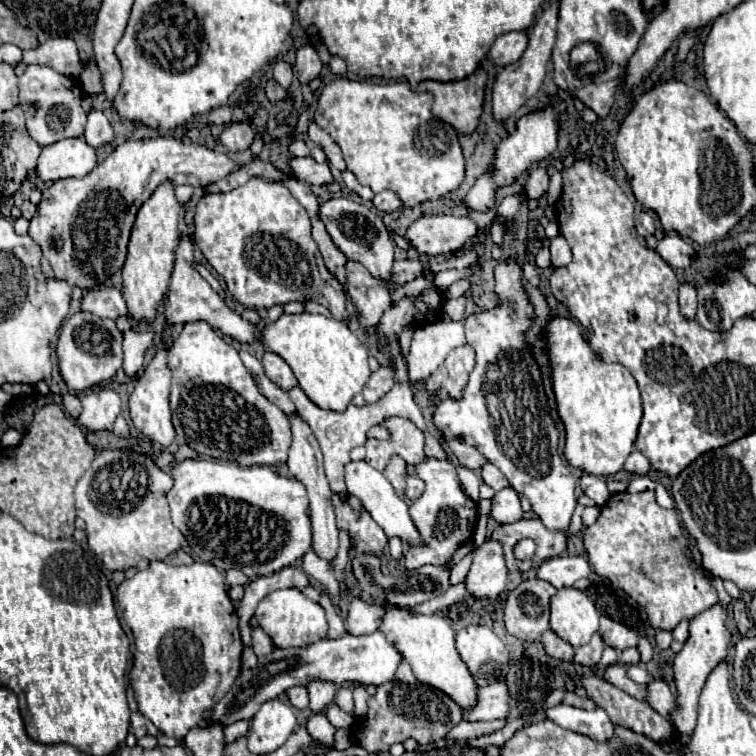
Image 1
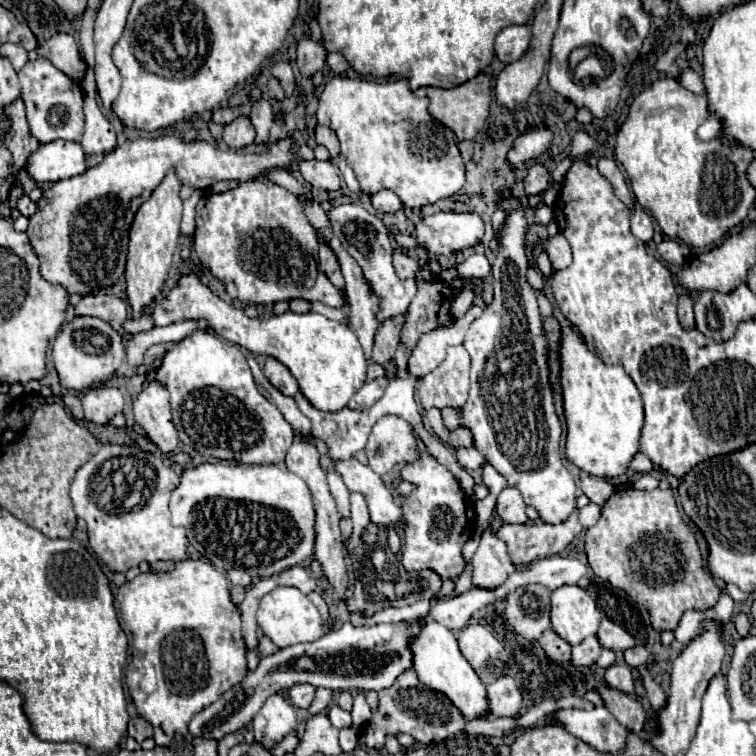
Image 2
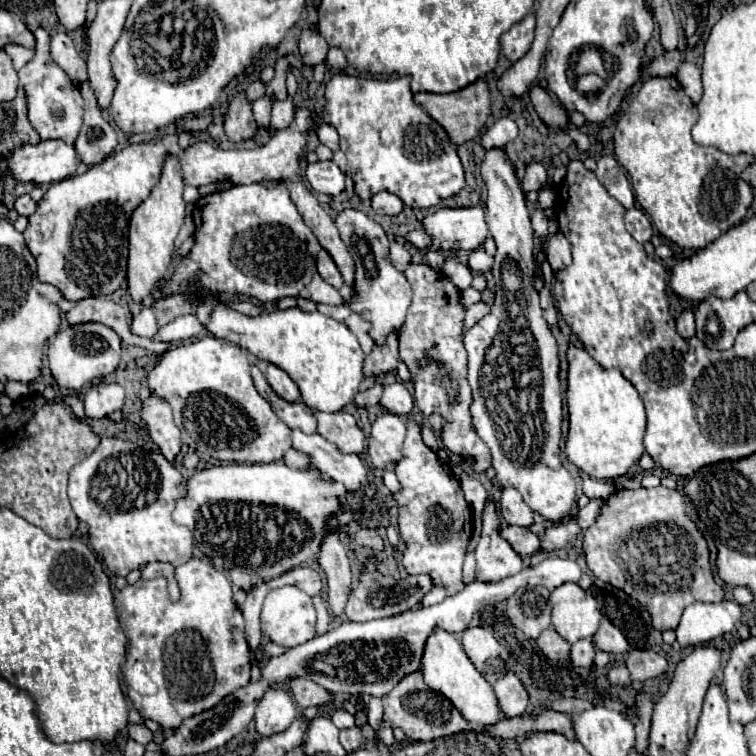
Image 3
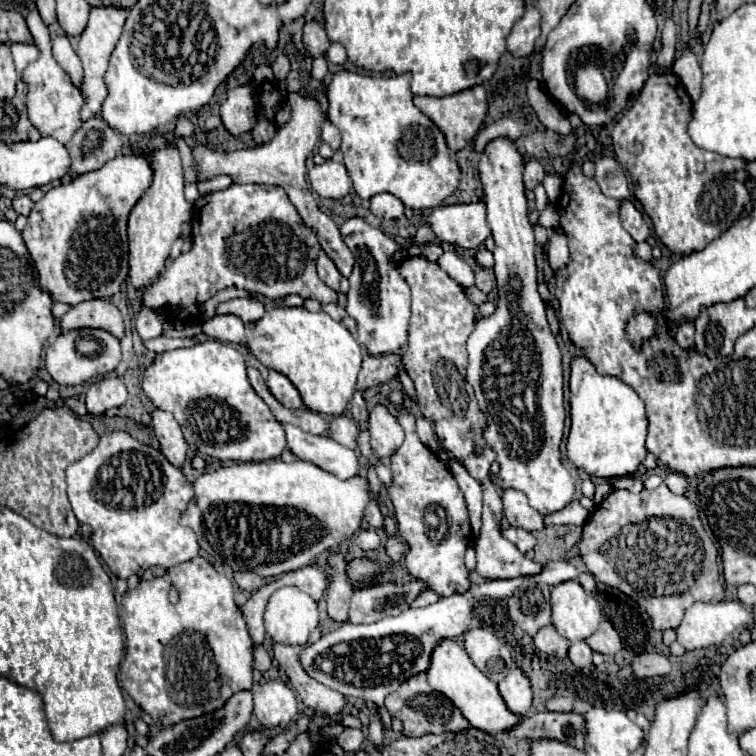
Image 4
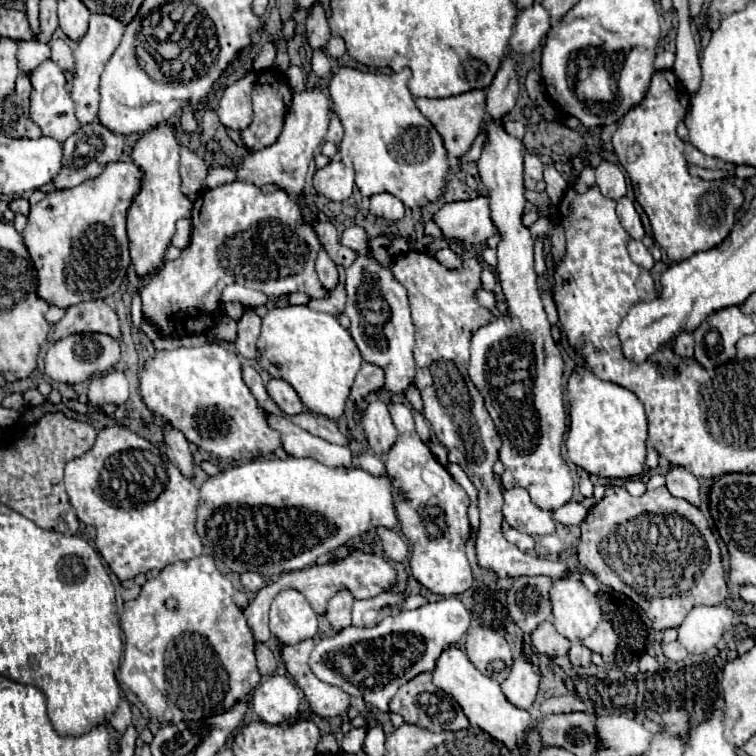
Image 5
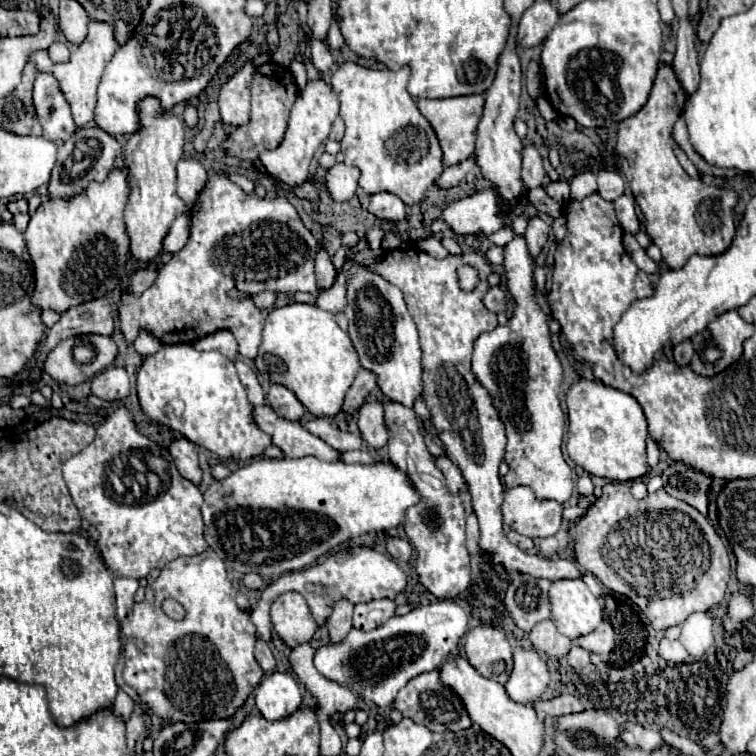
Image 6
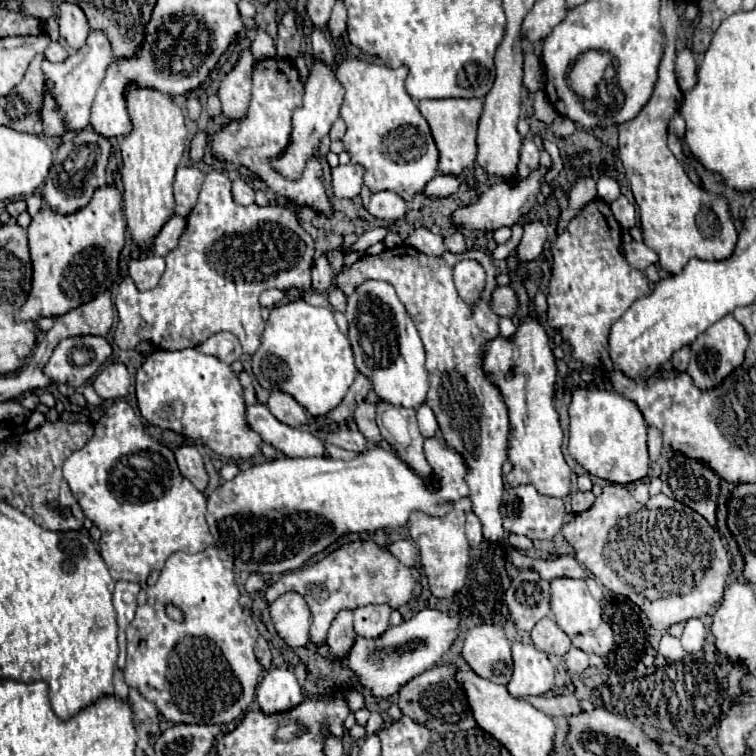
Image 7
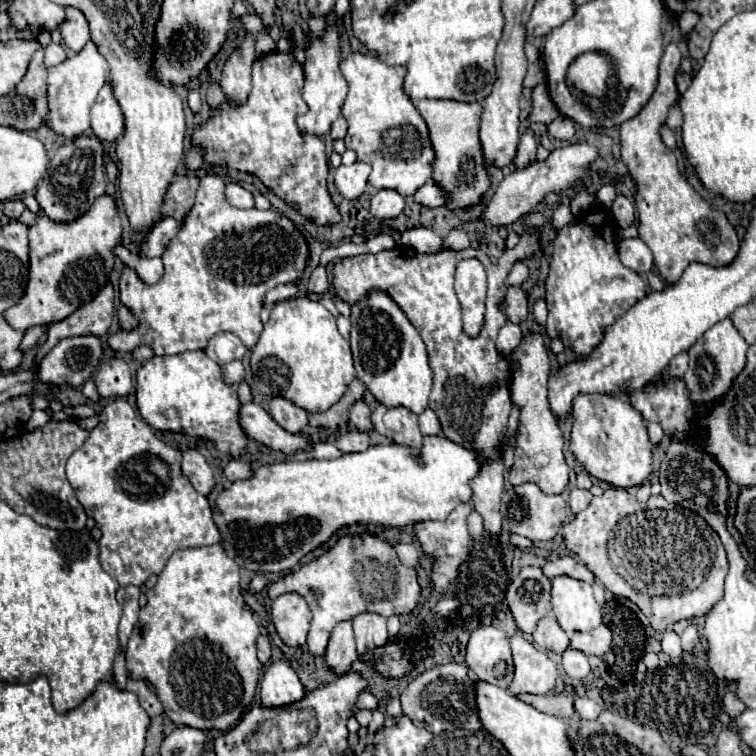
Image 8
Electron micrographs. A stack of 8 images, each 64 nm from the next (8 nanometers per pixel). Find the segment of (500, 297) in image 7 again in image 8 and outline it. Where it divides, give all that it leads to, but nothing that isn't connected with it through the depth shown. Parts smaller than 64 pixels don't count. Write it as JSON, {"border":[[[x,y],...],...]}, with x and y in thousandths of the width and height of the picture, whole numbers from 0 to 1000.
{"border":[[[675,378],[669,381],[667,389],[667,402],[664,402],[664,413],[672,418],[675,426],[688,429],[690,423],[696,423],[698,418],[698,399],[696,399],[696,389],[690,381],[685,378]]]}

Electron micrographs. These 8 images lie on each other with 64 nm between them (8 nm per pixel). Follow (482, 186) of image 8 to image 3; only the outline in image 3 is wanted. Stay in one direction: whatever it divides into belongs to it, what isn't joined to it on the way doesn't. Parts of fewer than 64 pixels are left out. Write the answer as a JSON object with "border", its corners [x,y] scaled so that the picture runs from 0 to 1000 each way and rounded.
{"border":[[[632,103],[630,108],[593,124],[571,124],[571,122],[553,122],[548,127],[553,138],[561,140],[561,146],[593,175],[595,185],[608,193],[624,183],[632,180],[632,175],[640,169],[646,153],[648,153],[648,119],[646,108],[640,103]]]}

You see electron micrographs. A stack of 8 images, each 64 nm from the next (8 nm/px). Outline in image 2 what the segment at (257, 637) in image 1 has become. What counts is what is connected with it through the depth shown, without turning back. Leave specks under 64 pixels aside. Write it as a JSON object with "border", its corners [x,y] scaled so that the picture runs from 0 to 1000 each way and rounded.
{"border":[[[344,841],[339,860],[341,860],[344,868],[352,868],[352,865],[362,865],[362,862],[368,860],[368,854],[365,854],[354,841]]]}

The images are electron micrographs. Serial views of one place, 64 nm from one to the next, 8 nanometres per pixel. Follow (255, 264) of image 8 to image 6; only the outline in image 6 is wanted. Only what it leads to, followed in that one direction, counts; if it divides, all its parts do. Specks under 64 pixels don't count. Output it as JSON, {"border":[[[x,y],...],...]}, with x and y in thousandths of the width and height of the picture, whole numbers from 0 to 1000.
{"border":[[[280,230],[275,235],[272,249],[265,254],[257,275],[251,278],[249,323],[238,333],[233,333],[222,349],[217,349],[209,357],[204,376],[185,394],[177,394],[175,389],[161,392],[159,410],[169,410],[169,413],[159,413],[159,423],[161,423],[159,434],[172,452],[180,447],[183,434],[190,434],[217,455],[254,452],[286,437],[307,437],[315,452],[315,466],[328,474],[339,471],[347,444],[347,415],[333,397],[307,397],[302,392],[302,384],[310,378],[315,378],[328,389],[339,389],[349,384],[365,389],[368,386],[381,389],[399,384],[399,386],[410,386],[413,392],[421,392],[423,381],[415,365],[418,331],[421,331],[421,317],[402,299],[392,275],[376,259],[344,262],[339,254],[325,257],[317,246],[312,246],[302,235]]]}

